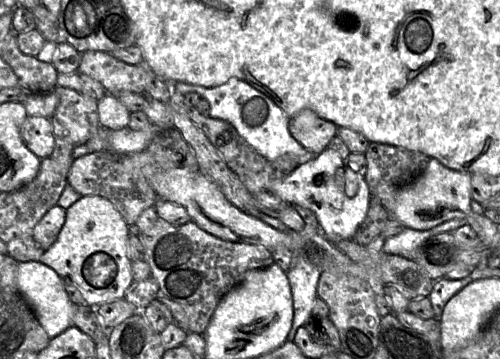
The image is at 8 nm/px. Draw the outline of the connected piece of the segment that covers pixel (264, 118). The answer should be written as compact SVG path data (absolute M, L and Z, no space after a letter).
M230 78L226 83L217 87L204 87L184 82L170 84L172 90L183 96L194 92L207 100L210 105L210 117L230 123L239 135L269 162L275 161L281 156L289 156L299 166L316 156L292 137L289 132L290 117L268 96L240 79Z

